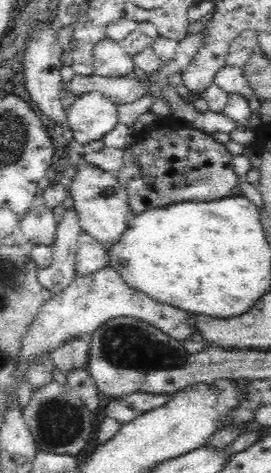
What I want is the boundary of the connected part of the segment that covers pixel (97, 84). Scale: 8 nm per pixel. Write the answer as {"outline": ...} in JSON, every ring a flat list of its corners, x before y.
{"outline":[[95,73,91,76,76,74,70,81,61,80,60,85,76,95,91,91,103,93,116,104,137,102,146,92,146,82,139,82,134,74,121,78,107,78]]}

